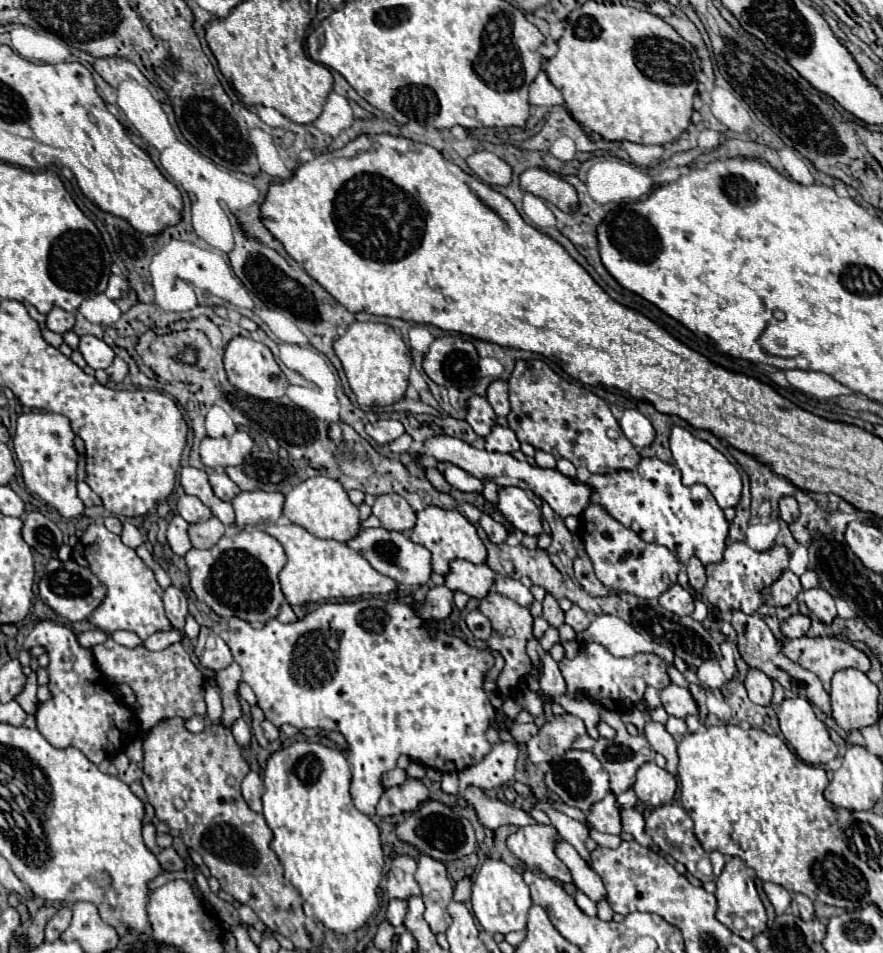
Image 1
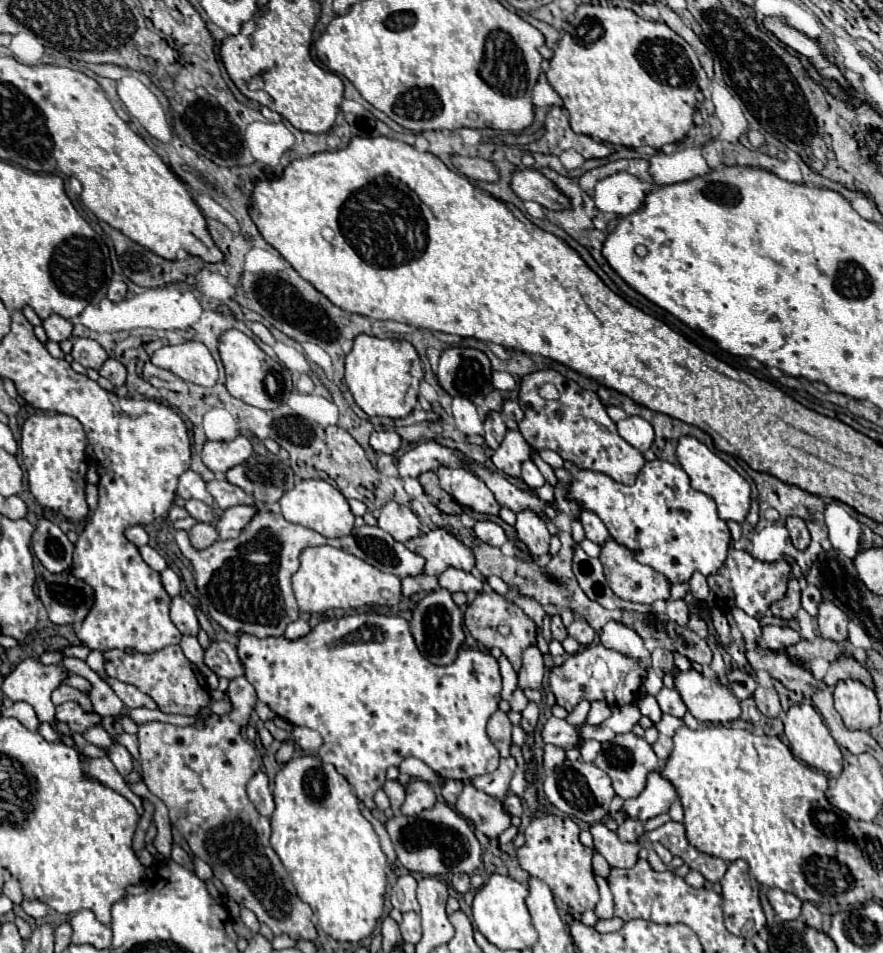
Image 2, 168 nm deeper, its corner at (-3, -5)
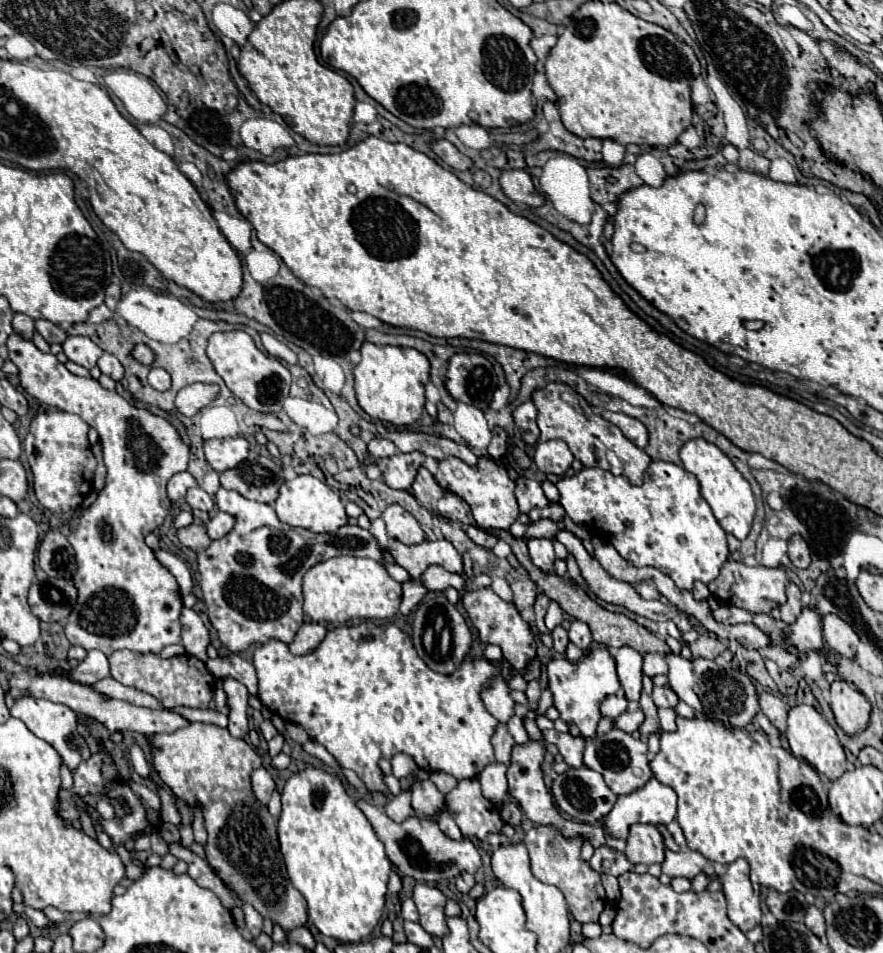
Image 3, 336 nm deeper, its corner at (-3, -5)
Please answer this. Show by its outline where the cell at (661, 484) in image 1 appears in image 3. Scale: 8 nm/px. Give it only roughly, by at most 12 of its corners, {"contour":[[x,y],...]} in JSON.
{"contour":[[650,462],[640,486],[602,468],[558,502],[634,566],[678,588],[730,556],[698,480]]}

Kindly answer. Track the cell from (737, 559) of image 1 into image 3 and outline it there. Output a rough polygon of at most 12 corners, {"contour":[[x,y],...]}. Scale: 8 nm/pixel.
{"contour":[[728,560],[708,584],[722,604],[770,614],[786,602],[784,568]]}

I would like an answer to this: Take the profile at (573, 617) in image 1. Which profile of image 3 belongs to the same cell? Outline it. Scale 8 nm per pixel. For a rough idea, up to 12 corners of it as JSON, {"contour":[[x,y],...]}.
{"contour":[[572,620],[570,642],[582,650],[592,644],[590,628]]}

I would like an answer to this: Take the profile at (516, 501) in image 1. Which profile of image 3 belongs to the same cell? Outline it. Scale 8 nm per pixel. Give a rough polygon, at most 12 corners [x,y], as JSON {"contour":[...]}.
{"contour":[[530,538],[532,562],[546,572],[554,570],[554,550],[548,538]]}

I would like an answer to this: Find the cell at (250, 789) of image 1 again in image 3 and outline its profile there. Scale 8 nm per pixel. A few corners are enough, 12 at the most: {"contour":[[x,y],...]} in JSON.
{"contour":[[266,768],[252,772],[252,790],[266,806],[274,780]]}

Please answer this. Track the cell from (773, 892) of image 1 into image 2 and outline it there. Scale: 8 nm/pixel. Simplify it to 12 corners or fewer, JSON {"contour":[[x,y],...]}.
{"contour":[[770,888],[774,912],[782,920],[800,916],[802,900],[796,894]]}

